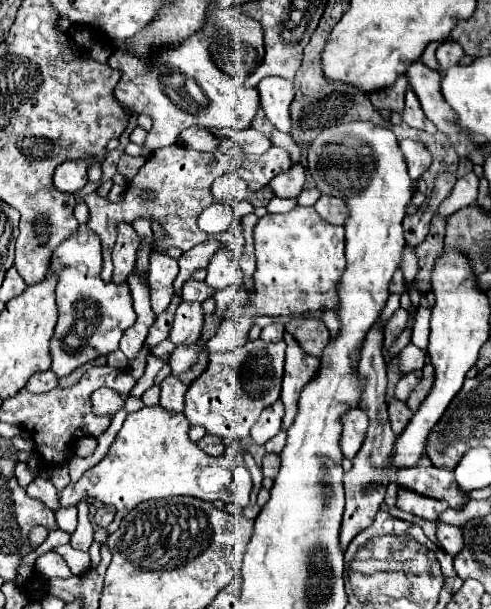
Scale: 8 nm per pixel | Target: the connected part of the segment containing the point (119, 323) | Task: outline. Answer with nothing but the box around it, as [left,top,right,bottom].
[49,225,137,377]

